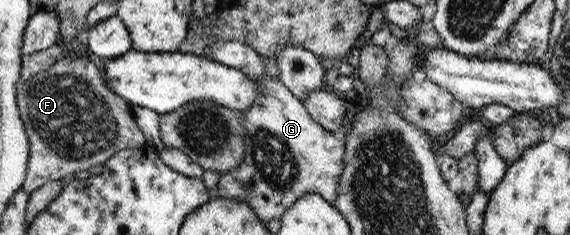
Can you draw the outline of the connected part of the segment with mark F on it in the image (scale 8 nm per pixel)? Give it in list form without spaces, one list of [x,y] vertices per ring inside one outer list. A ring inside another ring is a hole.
[[[88,58],[58,60],[50,69],[26,81],[19,91],[22,116],[32,144],[28,179],[23,190],[32,196],[56,180],[63,180],[82,170],[89,171],[93,166],[106,165],[113,156],[125,149],[148,147],[147,135],[140,124],[135,122],[128,100],[109,87],[103,70]]]

